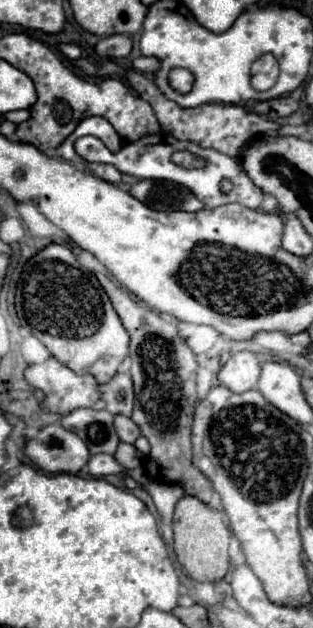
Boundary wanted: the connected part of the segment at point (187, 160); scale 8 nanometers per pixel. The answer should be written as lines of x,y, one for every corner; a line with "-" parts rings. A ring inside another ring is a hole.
179,150
179,152
173,152
171,160
177,164
177,166
185,166
185,168
203,168
205,166
205,160
191,154
191,152
185,152
185,150

